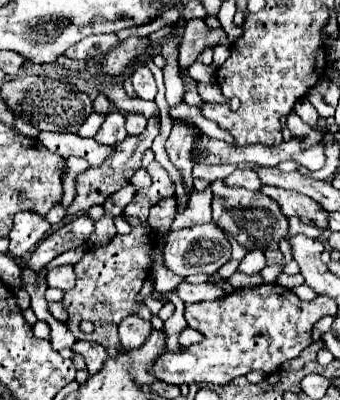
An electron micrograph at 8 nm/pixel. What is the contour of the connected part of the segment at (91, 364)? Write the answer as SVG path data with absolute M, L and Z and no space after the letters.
M77 340L73 344L73 352L81 354L85 358L89 374L95 374L97 370L101 370L101 366L103 366L103 362L107 358L107 352L105 352L105 348L101 344L87 342L87 340Z

